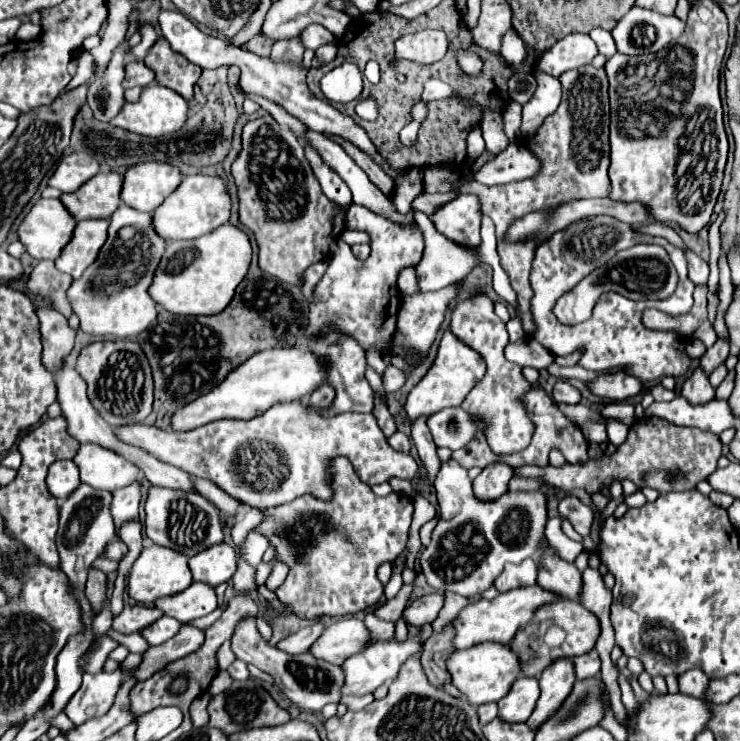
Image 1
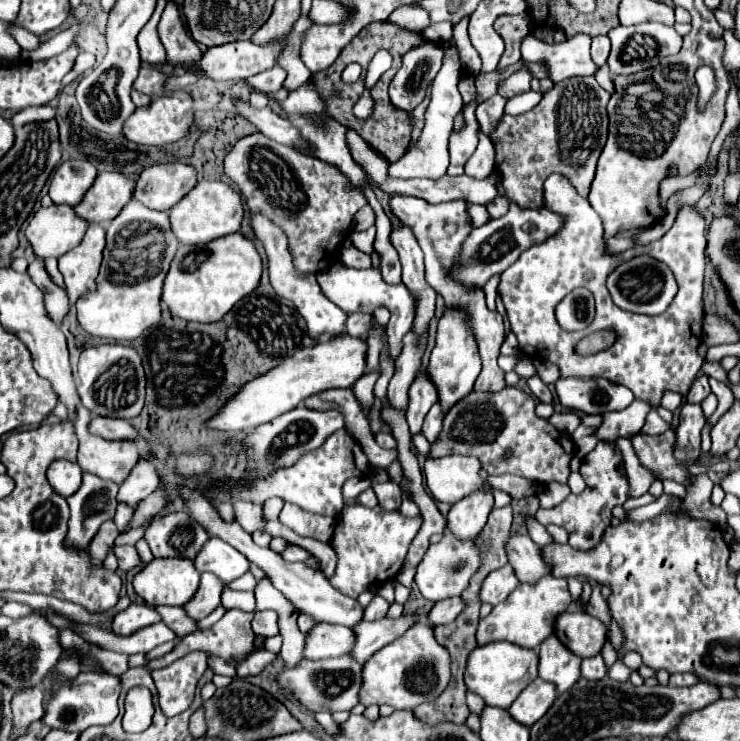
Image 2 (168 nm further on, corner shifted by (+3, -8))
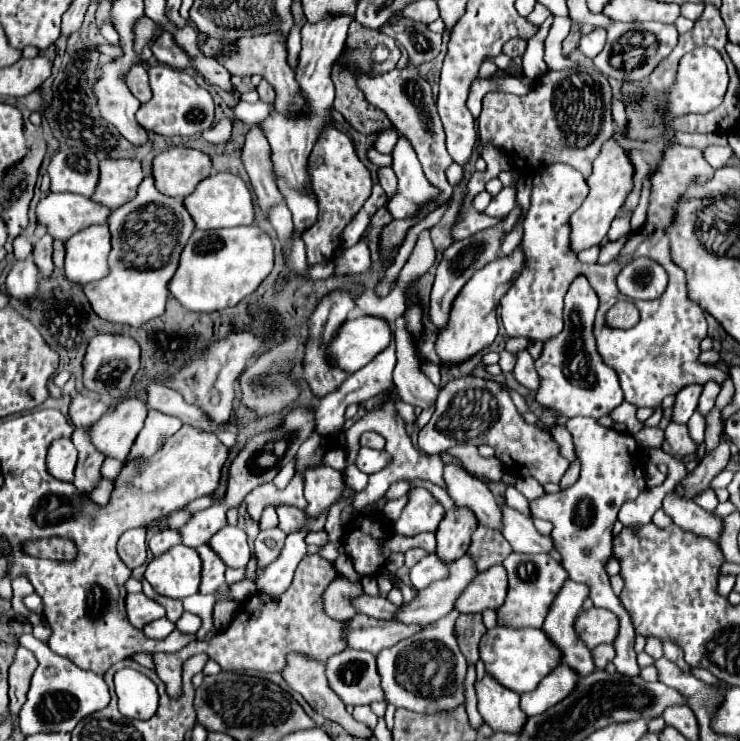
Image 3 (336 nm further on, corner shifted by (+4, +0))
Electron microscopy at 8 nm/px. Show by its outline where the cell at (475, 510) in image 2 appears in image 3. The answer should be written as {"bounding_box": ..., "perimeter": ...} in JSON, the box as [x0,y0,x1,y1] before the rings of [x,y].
{"bounding_box":[435,507,477,563],"perimeter":[[[457,507],[447,511],[443,523],[437,531],[437,549],[435,553],[443,563],[453,563],[463,557],[471,545],[471,535],[477,527],[477,519],[471,511]]]}

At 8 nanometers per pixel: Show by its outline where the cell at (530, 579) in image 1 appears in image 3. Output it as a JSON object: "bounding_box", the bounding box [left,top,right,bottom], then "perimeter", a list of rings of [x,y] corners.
{"bounding_box":[455,565,507,613],"perimeter":[[[495,565],[479,573],[479,577],[471,581],[471,585],[457,601],[455,609],[459,613],[481,613],[485,609],[499,609],[505,603],[505,595],[507,571],[503,565]]]}

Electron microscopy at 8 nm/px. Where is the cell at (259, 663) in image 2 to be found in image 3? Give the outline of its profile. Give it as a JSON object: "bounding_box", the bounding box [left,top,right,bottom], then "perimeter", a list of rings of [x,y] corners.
{"bounding_box":[155,553,347,695],"perimeter":[[[307,553],[295,571],[291,587],[283,595],[271,597],[265,593],[255,593],[251,599],[239,605],[239,611],[231,619],[231,623],[223,631],[215,633],[213,639],[195,641],[183,651],[171,655],[155,655],[157,675],[165,681],[167,691],[171,691],[171,695],[179,695],[181,667],[187,661],[187,657],[197,653],[207,653],[209,659],[217,661],[223,671],[253,669],[265,673],[281,673],[285,669],[289,653],[301,653],[325,665],[329,657],[347,649],[347,621],[337,621],[329,617],[323,607],[323,591],[333,579],[333,563],[323,559],[321,555]]]}

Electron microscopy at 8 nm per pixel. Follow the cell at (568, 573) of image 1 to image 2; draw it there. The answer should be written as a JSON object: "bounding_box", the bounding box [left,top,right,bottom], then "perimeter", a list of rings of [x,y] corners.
{"bounding_box":[508,535,552,585],"perimeter":[[[512,535],[508,545],[508,559],[522,583],[534,585],[538,579],[552,573],[552,565],[544,561],[542,547],[528,535]]]}

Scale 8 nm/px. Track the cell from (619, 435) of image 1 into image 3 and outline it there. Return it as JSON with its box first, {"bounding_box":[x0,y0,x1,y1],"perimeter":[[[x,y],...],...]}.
{"bounding_box":[531,417,645,677],"perimeter":[[[571,417],[563,425],[575,445],[575,453],[581,461],[581,473],[575,485],[561,489],[559,493],[543,495],[535,501],[531,501],[531,511],[535,517],[551,521],[553,531],[551,539],[555,549],[561,555],[561,565],[567,569],[569,579],[583,581],[591,587],[591,599],[595,607],[605,607],[613,611],[619,617],[619,635],[615,637],[615,667],[617,673],[627,677],[637,677],[641,673],[641,667],[637,665],[637,653],[633,649],[635,643],[635,629],[631,623],[631,617],[627,615],[625,607],[621,607],[619,597],[611,591],[609,575],[605,571],[605,565],[613,557],[613,523],[617,521],[617,513],[623,503],[633,501],[639,497],[639,493],[645,491],[645,453],[639,449],[631,433],[621,433],[615,429],[607,429],[599,425],[595,419],[589,417]]]}

